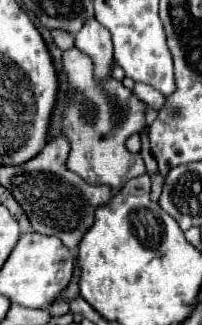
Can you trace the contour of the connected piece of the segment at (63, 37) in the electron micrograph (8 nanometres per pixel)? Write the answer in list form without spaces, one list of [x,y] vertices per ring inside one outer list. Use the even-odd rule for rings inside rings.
[[[56,29],[52,31],[52,35],[54,35],[56,45],[58,45],[62,51],[74,47],[74,37],[72,37],[72,35],[68,35],[68,33],[64,33],[64,31],[56,31]]]

